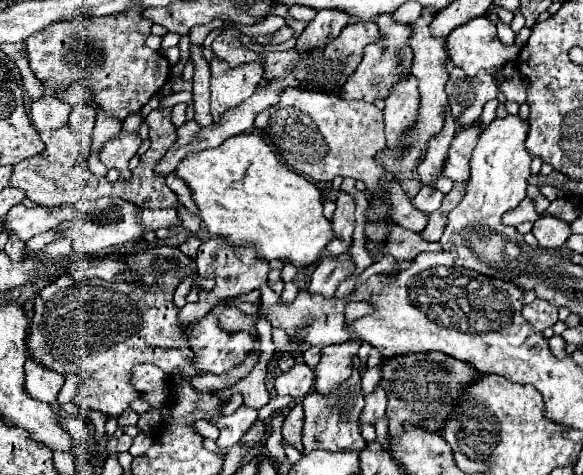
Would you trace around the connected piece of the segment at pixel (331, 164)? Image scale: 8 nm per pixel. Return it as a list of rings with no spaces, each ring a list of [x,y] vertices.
[[[288,87],[280,91],[280,101],[276,105],[256,115],[254,127],[260,127],[260,131],[268,135],[282,161],[292,171],[314,181],[332,181],[336,175],[362,179],[368,191],[386,197],[388,215],[394,219],[394,223],[416,233],[424,229],[428,217],[412,207],[408,195],[400,189],[400,183],[394,177],[388,179],[388,169],[376,159],[376,155],[386,147],[382,111],[376,105],[366,101],[346,101],[334,93],[328,95]]]

